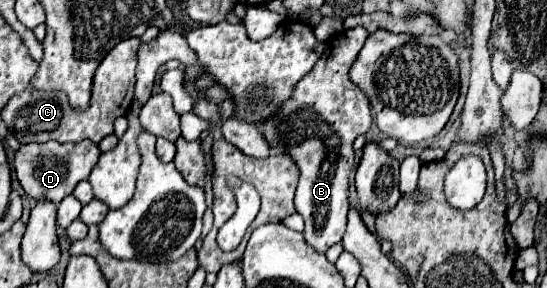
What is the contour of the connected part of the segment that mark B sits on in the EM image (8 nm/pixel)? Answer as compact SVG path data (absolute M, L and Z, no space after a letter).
M355 26L331 38L321 60L297 84L293 98L289 98L273 118L257 126L273 148L293 158L301 172L295 192L295 210L305 220L305 242L319 254L325 254L343 238L349 210L347 182L353 170L351 144L371 126L369 100L349 78L349 68L357 60L367 36L369 32L363 26Z

